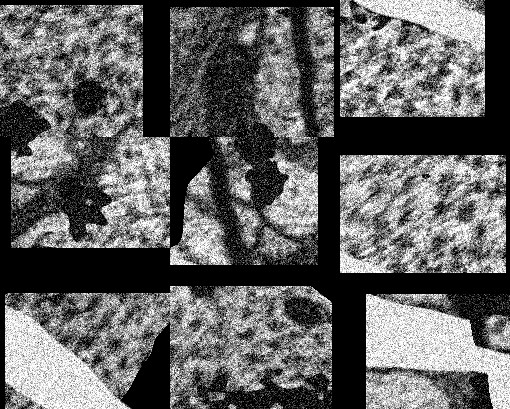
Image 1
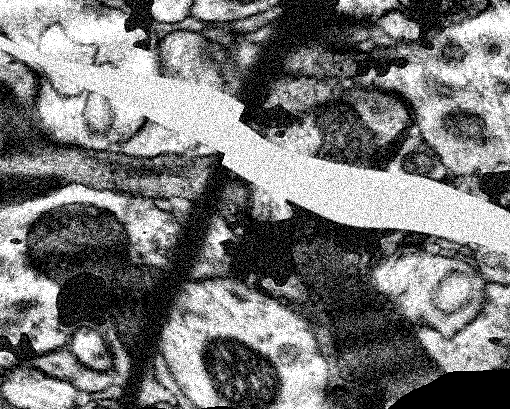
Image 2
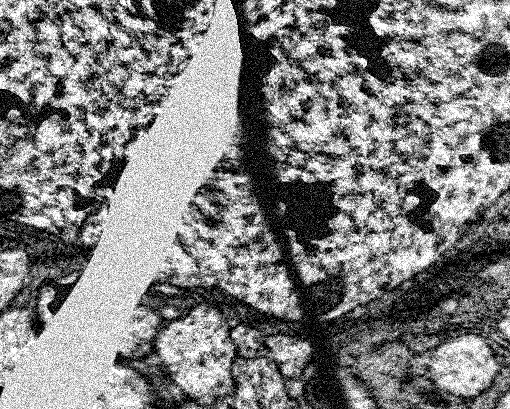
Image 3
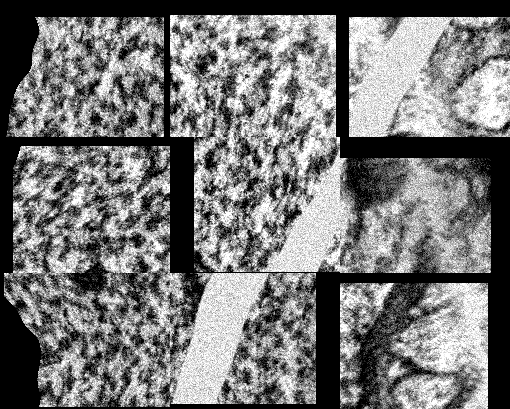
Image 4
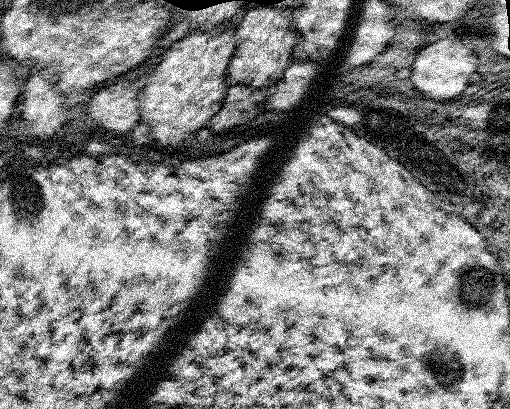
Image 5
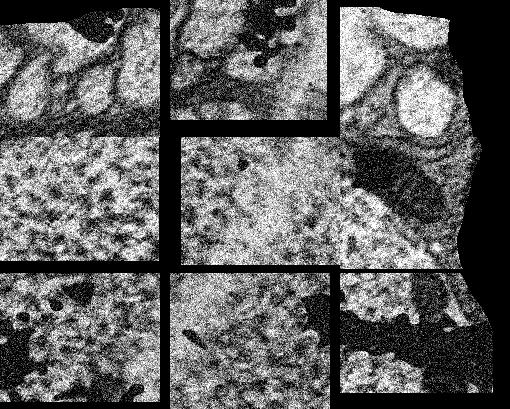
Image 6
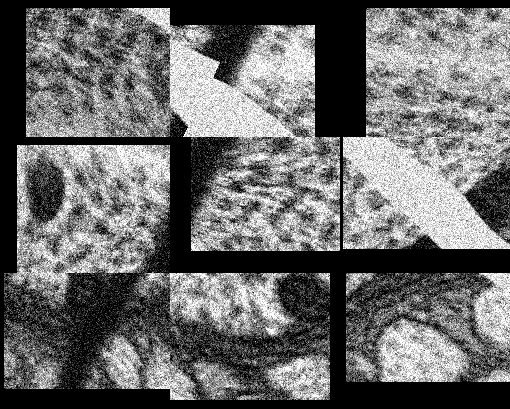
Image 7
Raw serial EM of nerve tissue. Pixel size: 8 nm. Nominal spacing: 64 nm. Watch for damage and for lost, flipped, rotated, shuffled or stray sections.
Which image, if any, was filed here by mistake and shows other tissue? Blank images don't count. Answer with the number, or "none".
2

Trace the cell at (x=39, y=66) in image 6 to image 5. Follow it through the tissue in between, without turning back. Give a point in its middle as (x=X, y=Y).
(x=42, y=106)

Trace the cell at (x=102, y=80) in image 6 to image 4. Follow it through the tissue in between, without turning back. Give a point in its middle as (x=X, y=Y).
(x=421, y=394)

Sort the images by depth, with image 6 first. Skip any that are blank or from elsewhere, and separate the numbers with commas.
6, 7, 1, 5, 4, 3

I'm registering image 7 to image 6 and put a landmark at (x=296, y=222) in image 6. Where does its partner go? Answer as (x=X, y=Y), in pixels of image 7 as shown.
(x=334, y=212)

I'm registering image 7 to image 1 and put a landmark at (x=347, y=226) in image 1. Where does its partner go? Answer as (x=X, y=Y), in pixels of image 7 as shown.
(x=268, y=235)

